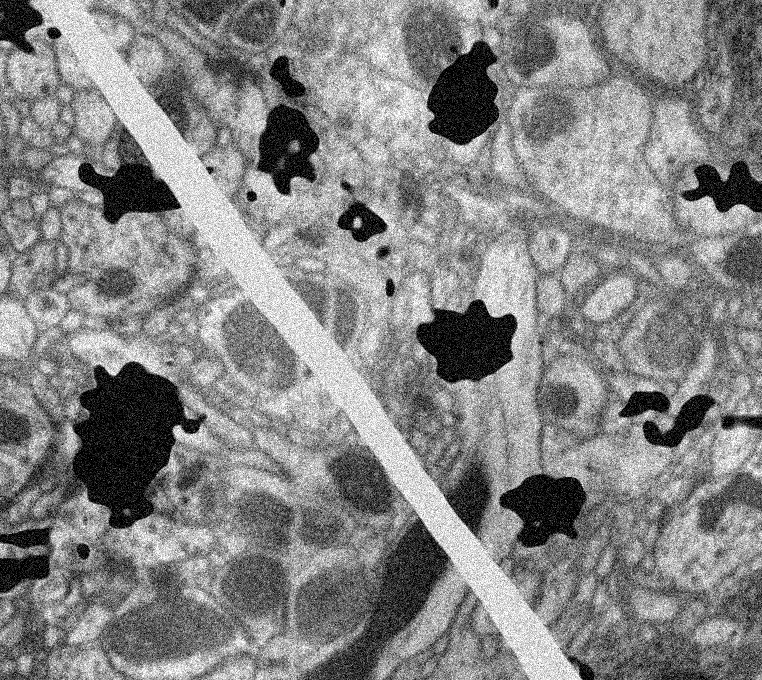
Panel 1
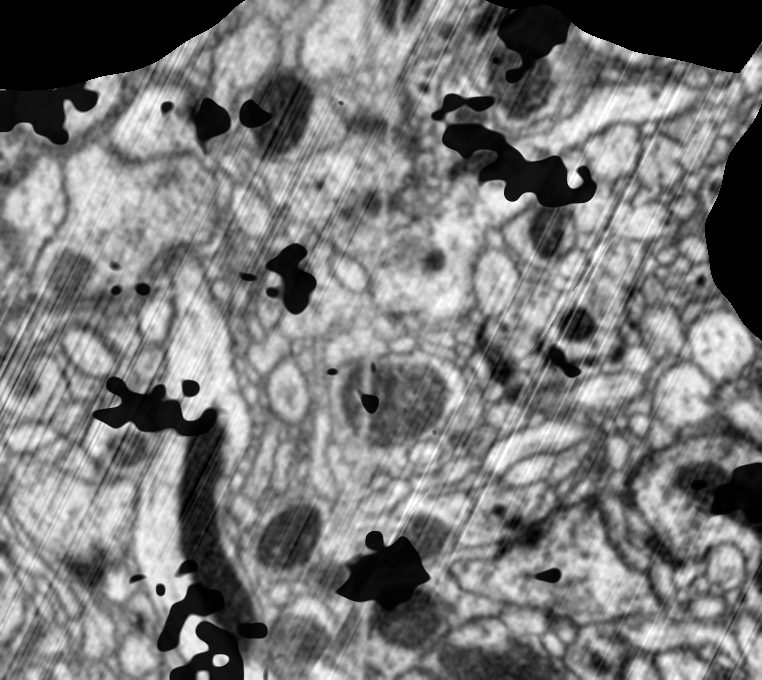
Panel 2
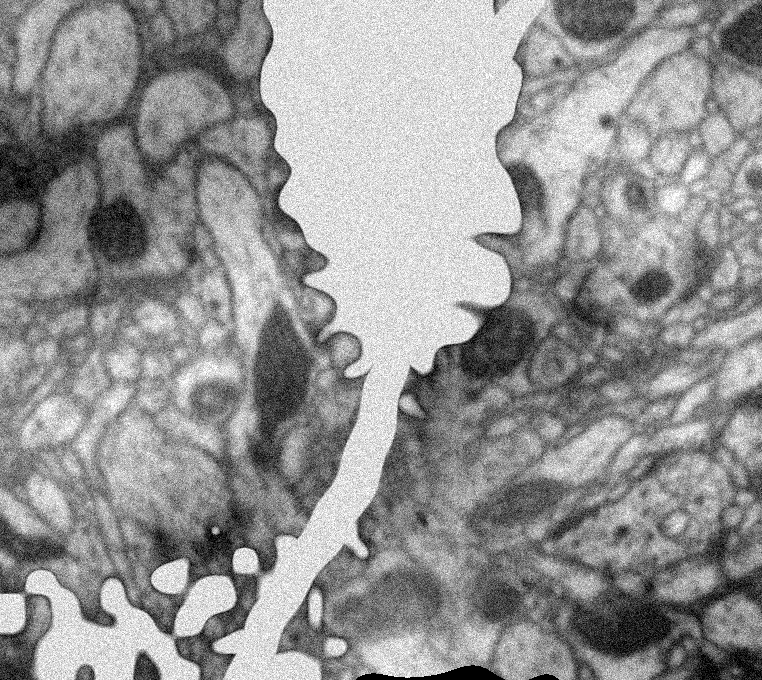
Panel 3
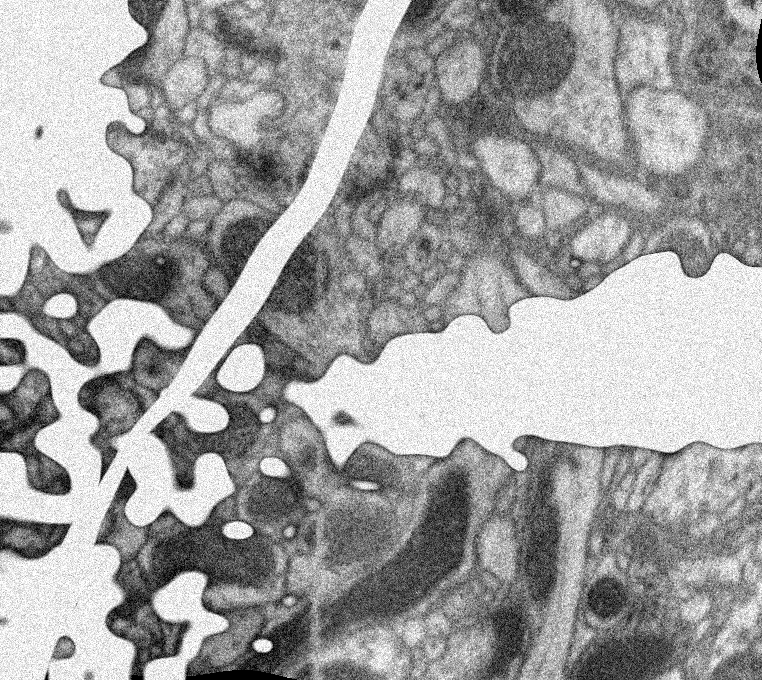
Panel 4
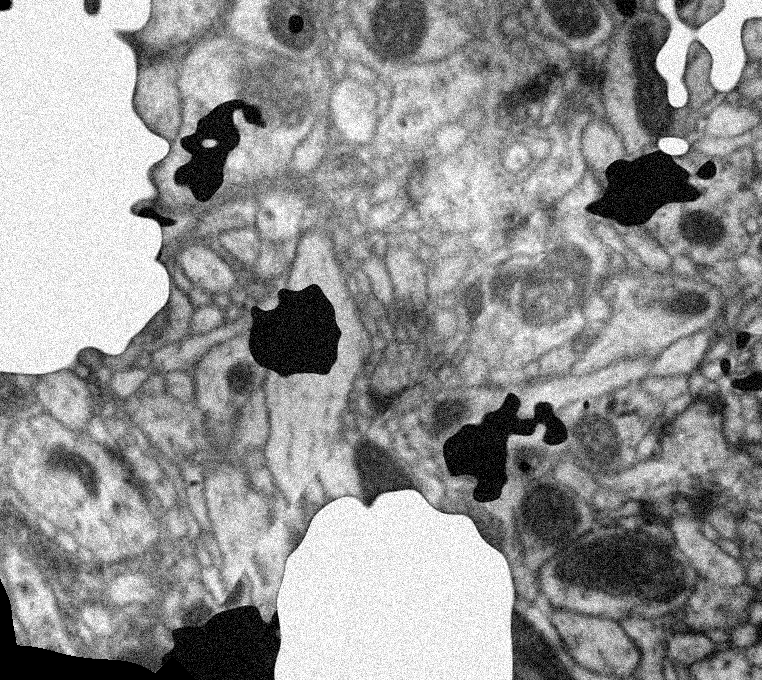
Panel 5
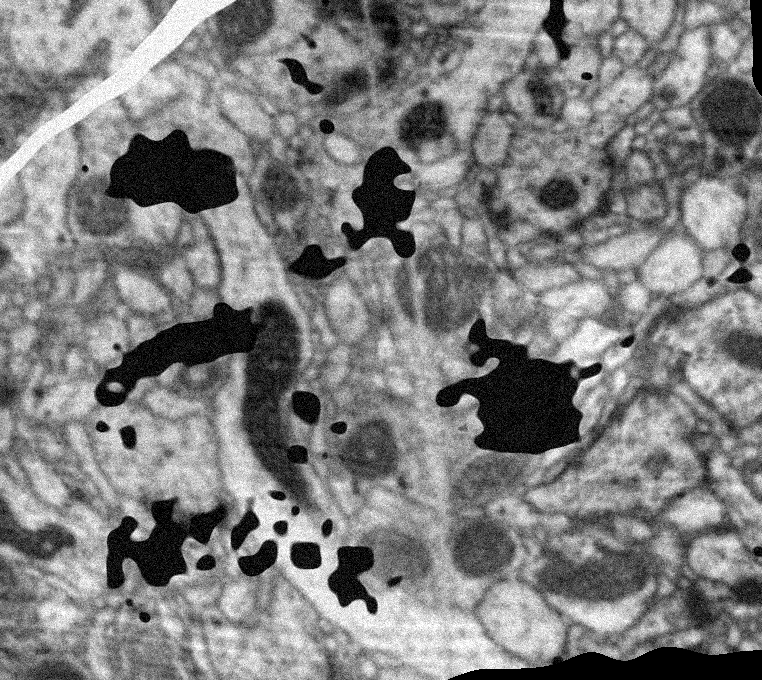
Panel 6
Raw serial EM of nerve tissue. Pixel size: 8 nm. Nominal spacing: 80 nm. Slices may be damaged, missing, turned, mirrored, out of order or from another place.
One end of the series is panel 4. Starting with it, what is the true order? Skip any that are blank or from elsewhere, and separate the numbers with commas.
4, 5, 1, 2, 6, 3

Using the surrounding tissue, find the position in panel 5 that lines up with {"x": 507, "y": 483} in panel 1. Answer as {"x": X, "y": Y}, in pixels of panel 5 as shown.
{"x": 298, "y": 460}

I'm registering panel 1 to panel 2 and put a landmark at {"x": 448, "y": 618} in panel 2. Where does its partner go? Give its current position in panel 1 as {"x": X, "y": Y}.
{"x": 212, "y": 588}

